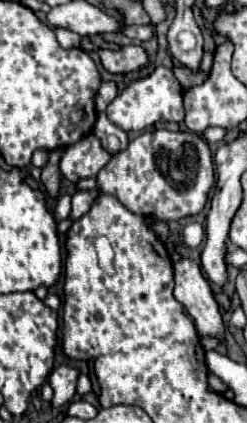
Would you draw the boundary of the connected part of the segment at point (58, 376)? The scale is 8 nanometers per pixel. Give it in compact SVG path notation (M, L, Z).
M60 365L50 373L48 383L54 389L54 397L52 397L54 407L62 407L72 401L76 393L76 377L78 377L78 371L68 365Z

